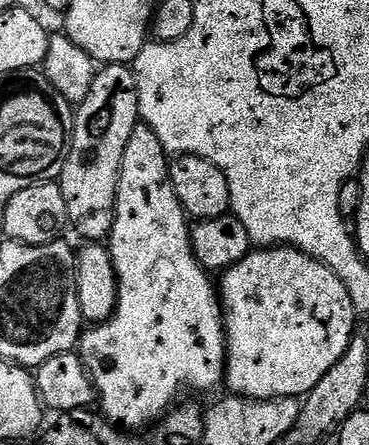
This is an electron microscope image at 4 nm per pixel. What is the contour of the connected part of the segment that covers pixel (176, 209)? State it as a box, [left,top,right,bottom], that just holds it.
[78,121,228,429]

